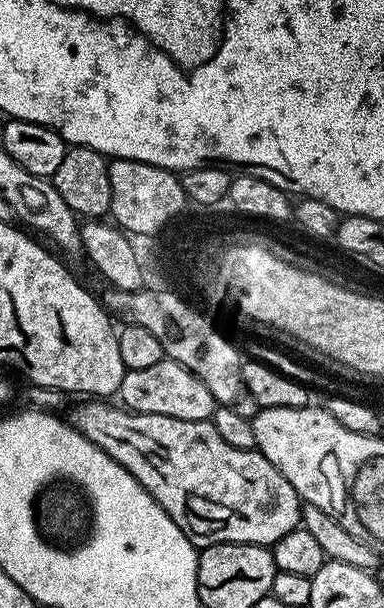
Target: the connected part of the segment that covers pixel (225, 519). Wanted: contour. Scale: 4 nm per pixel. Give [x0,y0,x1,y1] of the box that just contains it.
[69,401,301,549]

